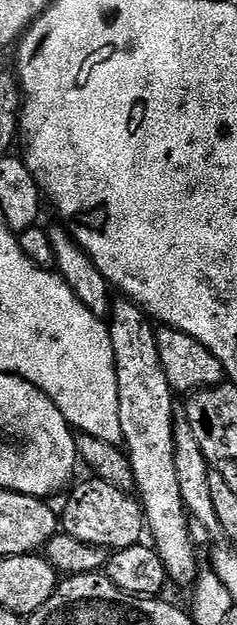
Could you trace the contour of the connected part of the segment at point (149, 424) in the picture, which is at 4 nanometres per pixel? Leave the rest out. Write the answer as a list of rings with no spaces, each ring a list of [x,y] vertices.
[[[120,298],[111,307],[110,339],[112,340],[114,363],[117,370],[117,396],[118,396],[118,428],[122,437],[127,458],[130,459],[130,467],[133,470],[135,491],[143,507],[144,520],[150,535],[152,545],[158,551],[160,560],[164,560],[166,577],[171,583],[178,586],[193,587],[200,573],[198,566],[198,554],[194,551],[194,538],[190,535],[192,527],[189,515],[185,511],[183,496],[180,494],[180,484],[177,483],[175,464],[174,442],[174,393],[168,384],[168,378],[164,373],[163,364],[160,362],[159,345],[156,344],[156,330],[137,303],[127,298]]]

